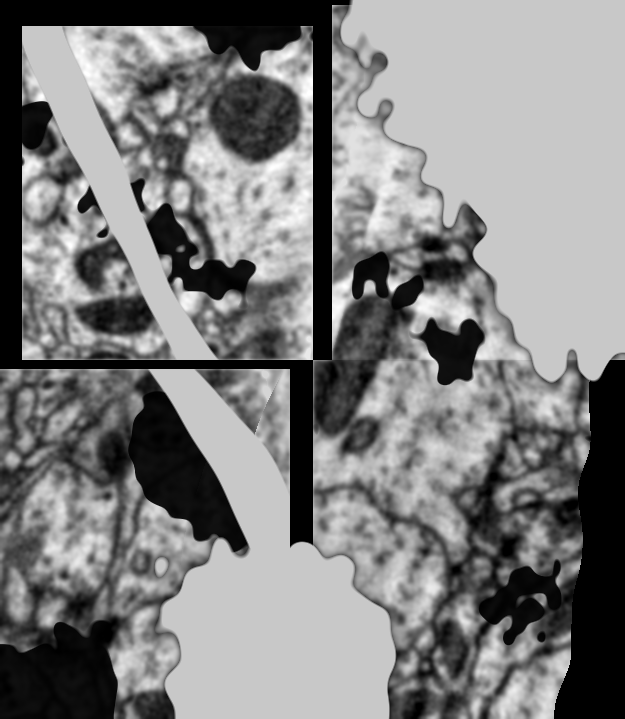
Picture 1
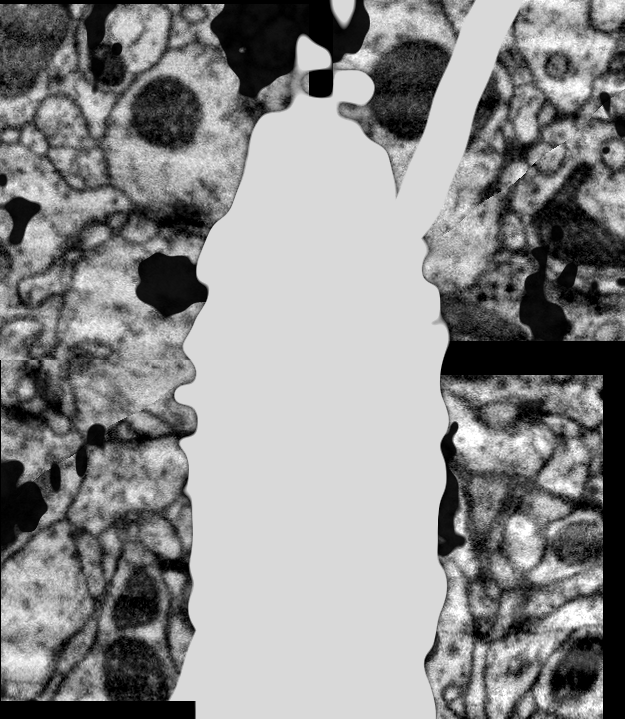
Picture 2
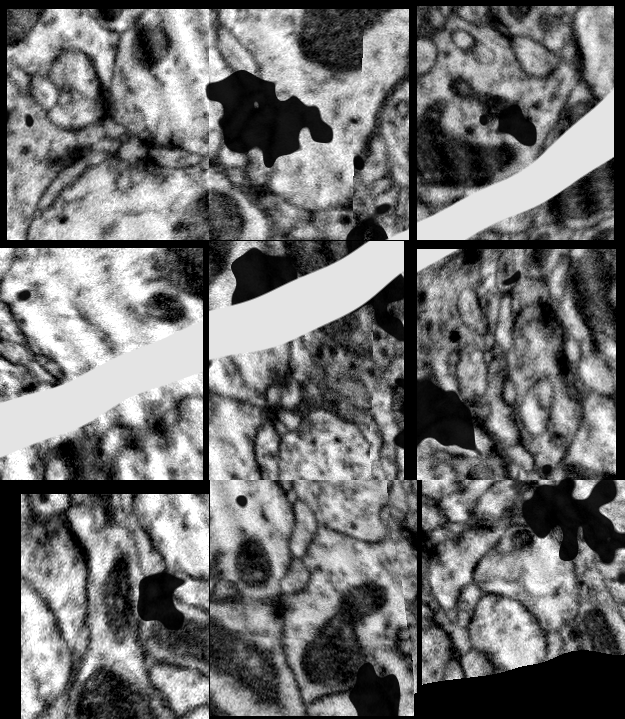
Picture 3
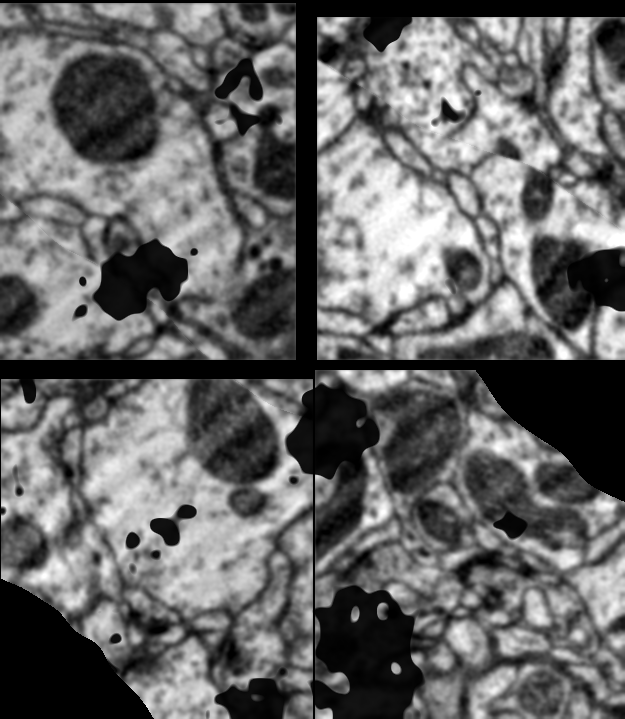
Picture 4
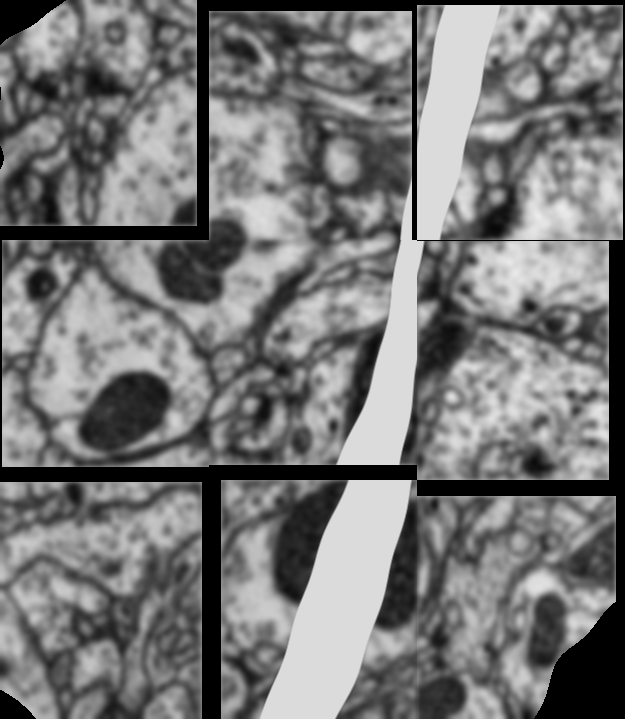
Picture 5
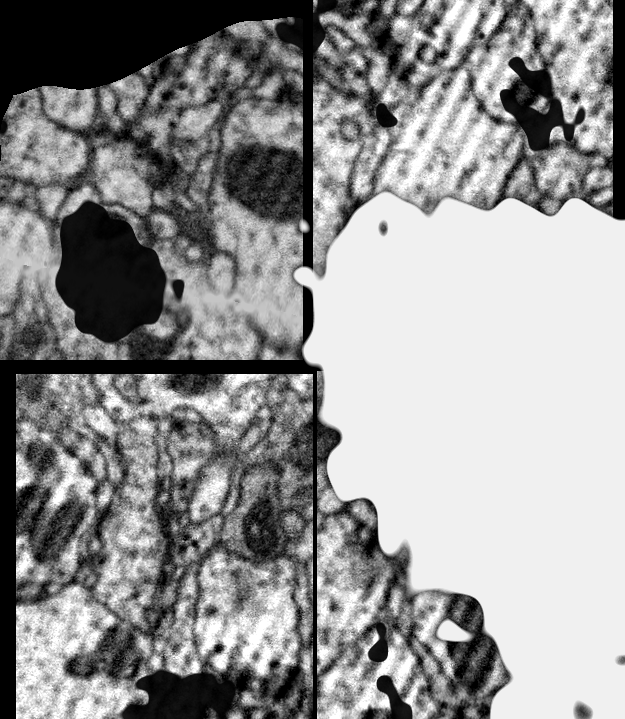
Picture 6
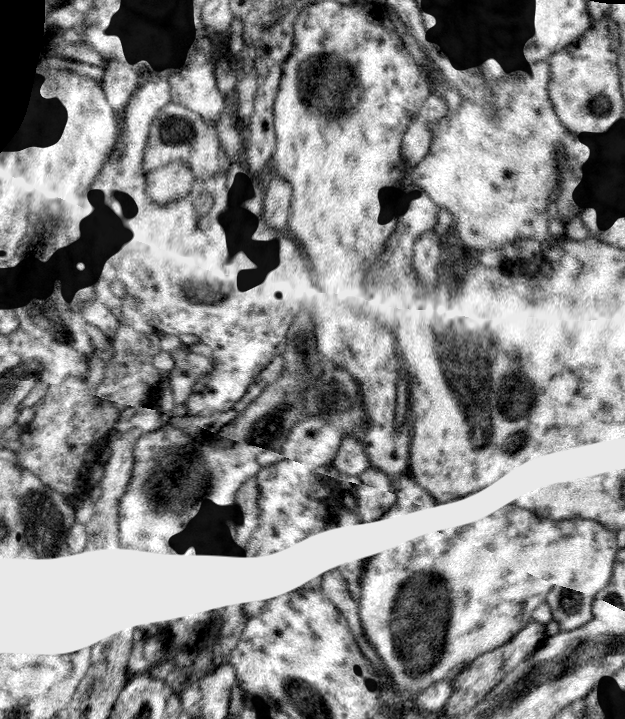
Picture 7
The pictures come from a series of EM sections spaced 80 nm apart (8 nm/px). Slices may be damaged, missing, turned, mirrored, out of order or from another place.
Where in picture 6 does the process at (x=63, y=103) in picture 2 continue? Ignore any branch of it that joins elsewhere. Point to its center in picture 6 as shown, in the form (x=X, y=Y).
(x=559, y=171)

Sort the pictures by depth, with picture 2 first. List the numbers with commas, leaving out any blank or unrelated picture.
2, 4, 3, 1, 6, 7, 5

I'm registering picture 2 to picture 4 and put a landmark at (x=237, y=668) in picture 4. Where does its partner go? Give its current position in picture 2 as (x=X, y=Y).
(x=117, y=470)

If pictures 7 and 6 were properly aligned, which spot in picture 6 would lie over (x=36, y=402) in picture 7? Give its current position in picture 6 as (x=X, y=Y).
(x=98, y=530)

